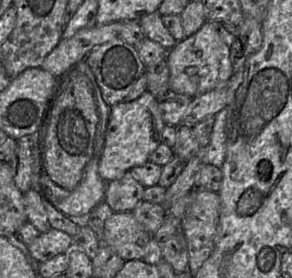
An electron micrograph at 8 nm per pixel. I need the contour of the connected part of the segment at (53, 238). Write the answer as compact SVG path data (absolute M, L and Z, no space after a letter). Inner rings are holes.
M50 228L26 246L35 260L45 262L58 254L66 253L73 243L73 237L67 233Z

